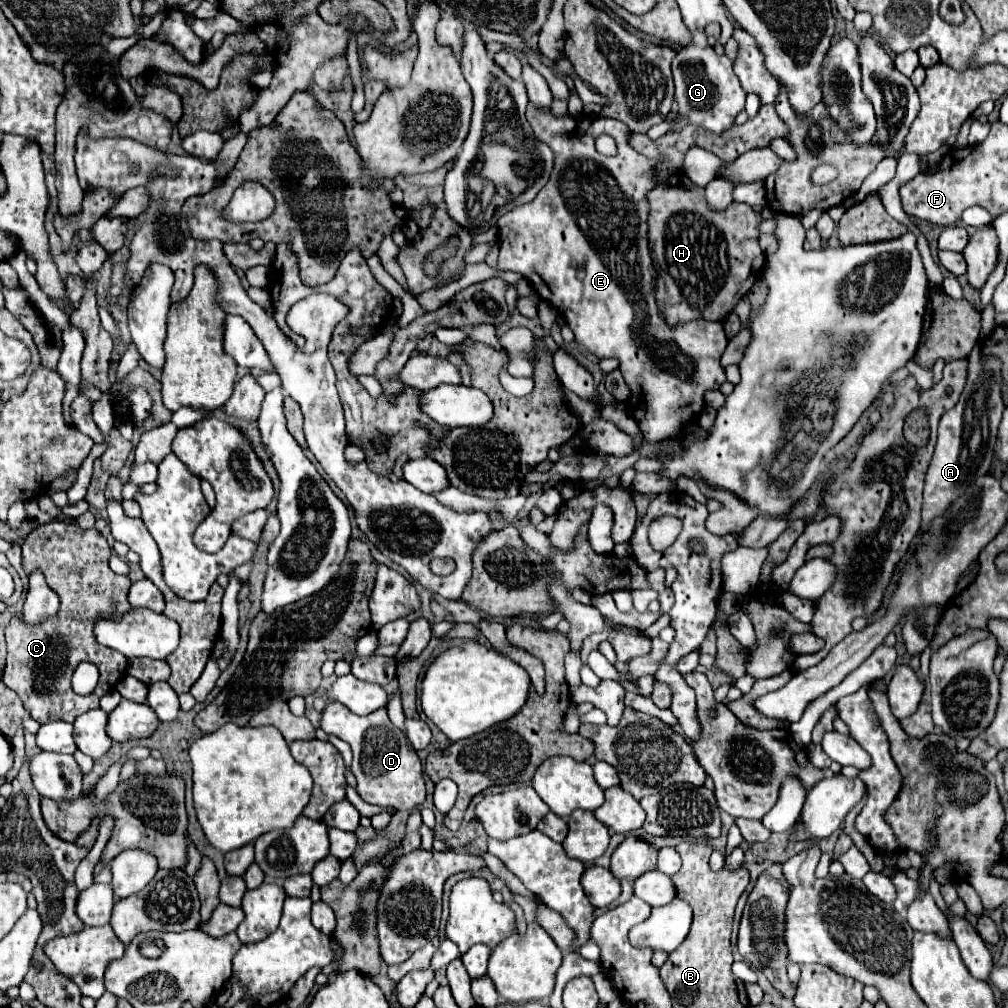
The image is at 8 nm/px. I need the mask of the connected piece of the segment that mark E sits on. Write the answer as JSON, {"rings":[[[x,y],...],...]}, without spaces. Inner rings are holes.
{"rings":[[[538,105],[526,107],[526,119],[530,121],[534,135],[548,143],[554,151],[554,169],[548,185],[536,195],[534,201],[524,203],[498,219],[500,255],[498,271],[514,271],[526,277],[536,293],[550,301],[558,313],[564,315],[568,327],[576,335],[576,343],[584,345],[596,357],[616,357],[624,369],[624,379],[630,387],[630,413],[636,419],[642,435],[650,443],[670,439],[678,429],[690,425],[704,409],[704,391],[718,389],[726,375],[720,367],[720,357],[728,345],[724,327],[704,319],[666,325],[656,305],[656,271],[648,249],[648,201],[646,193],[658,185],[654,167],[662,165],[662,159],[650,161],[636,153],[628,143],[628,125],[606,117],[570,115],[556,117],[550,109],[538,109]],[[608,133],[618,143],[616,157],[604,157],[596,151],[594,139]],[[656,371],[668,371],[682,375],[652,375]]]}

